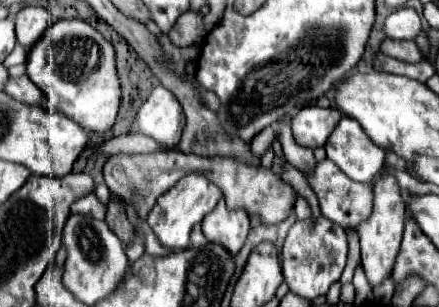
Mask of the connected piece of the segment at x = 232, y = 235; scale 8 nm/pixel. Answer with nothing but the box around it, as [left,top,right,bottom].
[203,199,249,253]

